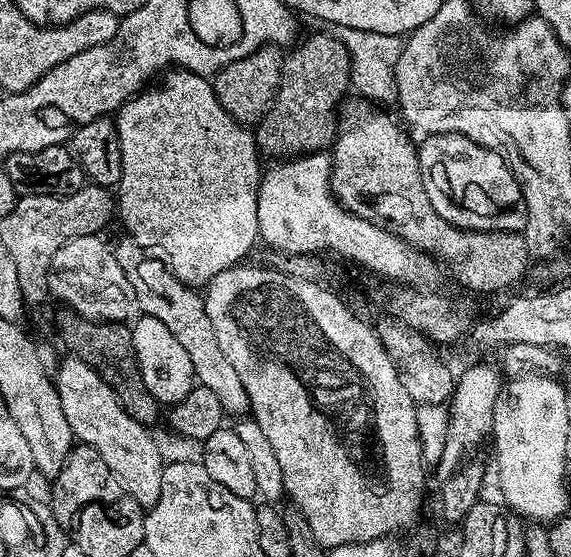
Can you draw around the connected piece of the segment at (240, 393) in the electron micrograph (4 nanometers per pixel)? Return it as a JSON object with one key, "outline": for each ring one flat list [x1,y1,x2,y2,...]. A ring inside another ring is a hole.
{"outline":[[121,235,112,251,115,259,119,259,119,267,123,267,123,275,127,275,127,283,131,283,131,291,135,291,136,308,141,309,144,316,159,319,159,323,164,323,167,331,179,339,183,351,187,351,191,359,188,368,197,376,196,384,205,385,207,391,217,396,226,418,244,418,250,412,247,387,243,387,243,379,239,379,231,359,227,359,219,348,219,339,215,339,215,327,211,327,204,296,194,286,181,282,160,256,152,257,149,254,152,252,146,251,128,235]]}

